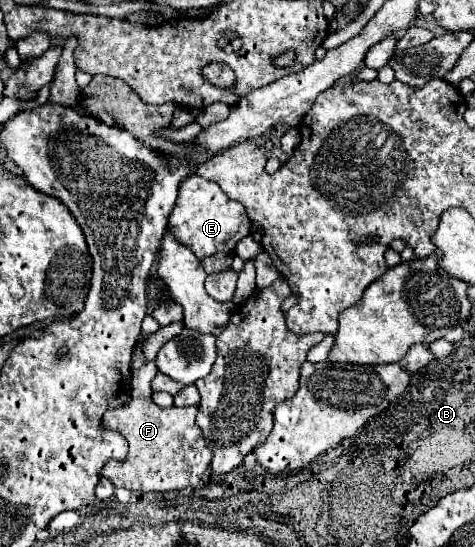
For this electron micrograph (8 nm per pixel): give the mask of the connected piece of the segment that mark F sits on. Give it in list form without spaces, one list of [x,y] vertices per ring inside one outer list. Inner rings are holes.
[[[132,399],[124,407],[110,409],[104,419],[104,427],[118,429],[130,443],[128,457],[124,461],[108,461],[102,477],[108,477],[116,487],[130,491],[174,491],[194,487],[209,468],[213,454],[208,449],[202,431],[196,423],[198,407],[158,407],[152,399]]]

